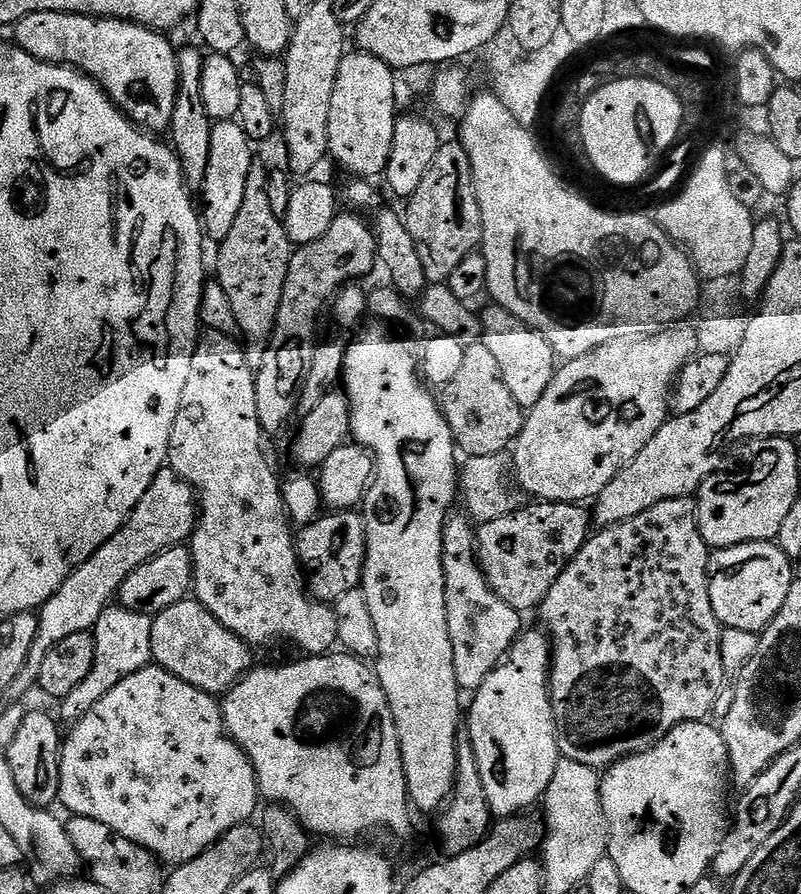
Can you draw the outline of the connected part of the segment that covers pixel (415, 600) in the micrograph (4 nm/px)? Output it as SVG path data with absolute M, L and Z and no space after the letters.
M376 322L373 325L373 328L365 327L359 333L361 336L353 344L347 345L342 373L342 391L348 397L348 405L352 411L351 439L361 448L367 448L374 461L374 479L364 494L362 505L362 515L366 526L366 554L364 555L364 572L360 575L360 587L364 590L366 606L370 606L370 618L374 618L374 630L378 634L378 650L374 657L374 671L376 679L379 680L382 690L386 694L398 730L398 742L402 750L408 798L415 807L417 804L422 811L432 812L435 808L443 809L447 805L452 795L452 787L456 784L456 729L462 724L462 708L460 712L462 689L458 686L454 674L454 646L450 646L450 630L446 626L446 582L442 574L442 530L453 511L452 503L458 500L458 460L456 464L458 449L456 439L452 436L452 431L446 422L443 410L440 409L437 397L422 383L417 353L408 349L406 341L391 336L388 333L391 331L383 323Z

